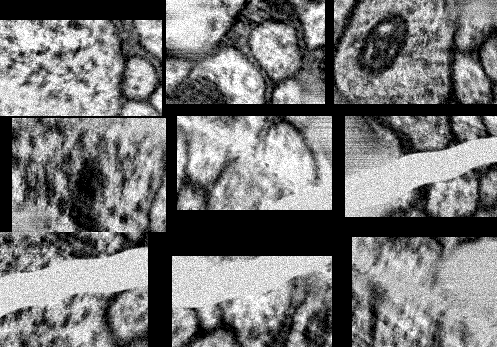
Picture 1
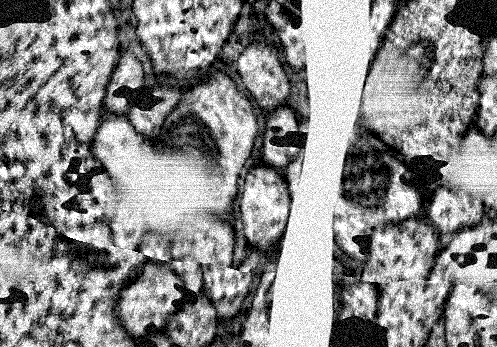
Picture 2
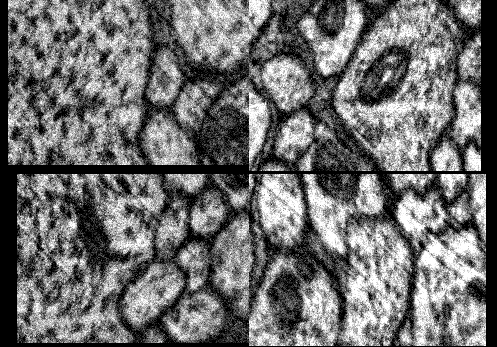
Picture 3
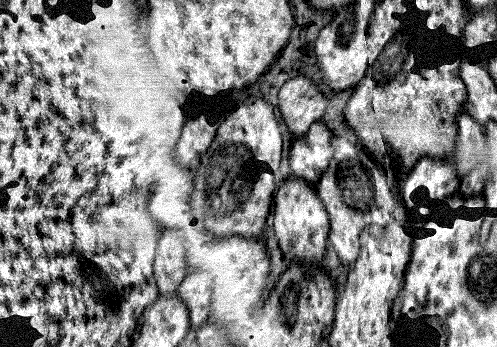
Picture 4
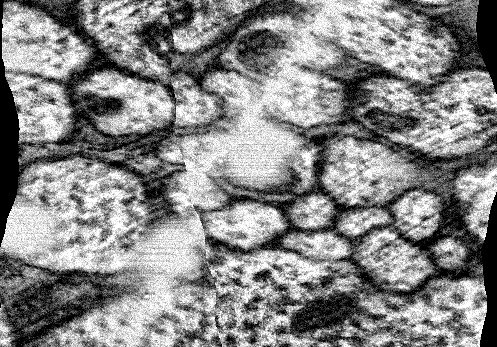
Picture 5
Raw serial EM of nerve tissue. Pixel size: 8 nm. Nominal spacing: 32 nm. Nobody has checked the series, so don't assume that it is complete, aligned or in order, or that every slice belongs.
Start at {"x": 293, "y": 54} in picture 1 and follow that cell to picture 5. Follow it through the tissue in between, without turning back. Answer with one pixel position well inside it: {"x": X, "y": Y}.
{"x": 186, "y": 102}

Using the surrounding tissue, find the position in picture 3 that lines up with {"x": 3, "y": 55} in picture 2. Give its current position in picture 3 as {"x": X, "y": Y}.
{"x": 45, "y": 49}

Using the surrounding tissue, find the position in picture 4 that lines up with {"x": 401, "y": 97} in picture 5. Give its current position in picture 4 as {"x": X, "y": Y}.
{"x": 314, "y": 317}

